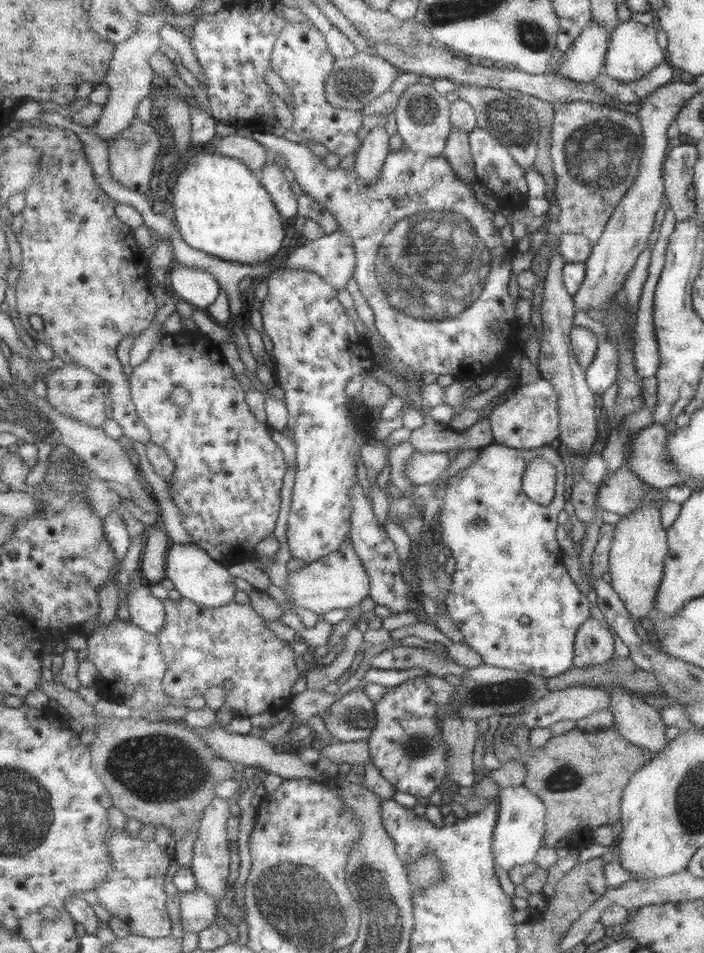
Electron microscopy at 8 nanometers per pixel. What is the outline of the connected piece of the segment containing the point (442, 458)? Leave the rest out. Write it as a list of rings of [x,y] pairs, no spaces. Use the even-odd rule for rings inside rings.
[[[416,452],[406,463],[405,477],[414,484],[431,484],[449,468],[449,456],[445,452]]]

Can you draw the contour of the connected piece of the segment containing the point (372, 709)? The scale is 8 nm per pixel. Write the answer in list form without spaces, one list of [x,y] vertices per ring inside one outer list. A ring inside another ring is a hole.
[[[357,688],[343,694],[325,712],[325,726],[338,742],[368,740],[377,726],[376,703]]]

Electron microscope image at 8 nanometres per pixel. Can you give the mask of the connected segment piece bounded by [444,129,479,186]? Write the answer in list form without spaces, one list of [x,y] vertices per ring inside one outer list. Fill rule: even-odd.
[[[455,129],[449,137],[444,155],[451,162],[453,170],[467,184],[473,186],[473,184],[479,182],[477,171],[475,170],[475,161],[472,155],[469,133]]]

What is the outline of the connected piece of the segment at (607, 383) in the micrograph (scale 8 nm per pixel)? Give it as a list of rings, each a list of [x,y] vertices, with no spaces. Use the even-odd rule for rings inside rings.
[[[607,339],[597,342],[593,360],[584,368],[588,388],[601,395],[605,389],[616,383],[618,378],[618,361],[615,346]]]

